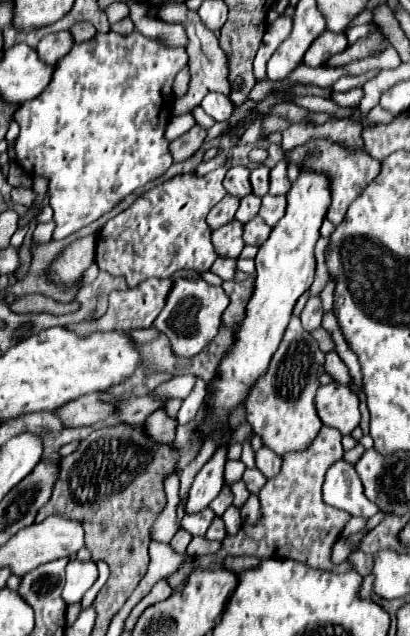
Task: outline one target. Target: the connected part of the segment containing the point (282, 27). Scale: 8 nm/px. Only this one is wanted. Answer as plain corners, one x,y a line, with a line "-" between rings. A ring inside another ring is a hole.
279,16
273,24
269,24
265,36
263,36
263,42
261,42
261,48
255,56
255,78
257,80
263,80
265,78
265,66
271,58
271,54
277,50
277,46
289,36
291,32
291,18
289,16

